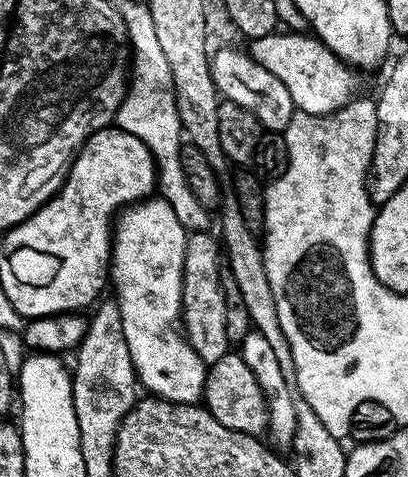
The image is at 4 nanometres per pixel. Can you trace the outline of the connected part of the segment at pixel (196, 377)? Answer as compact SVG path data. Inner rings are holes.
M149 196L124 207L114 218L110 282L116 285L114 301L120 308L122 332L130 348L139 385L143 389L145 386L149 395L165 398L168 402L196 404L204 397L204 381L208 371L206 363L200 359L198 352L194 352L178 325L184 309L182 284L188 236L189 231L185 230L182 220L174 216L174 208L170 208L163 196Z

